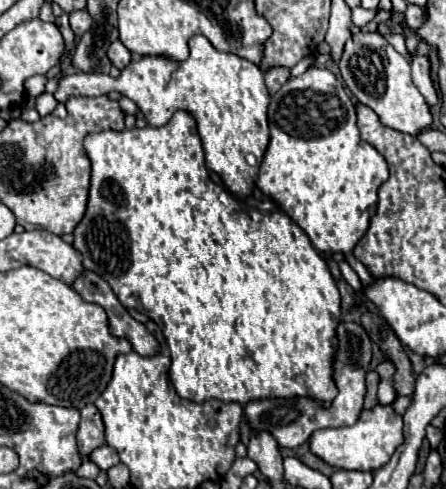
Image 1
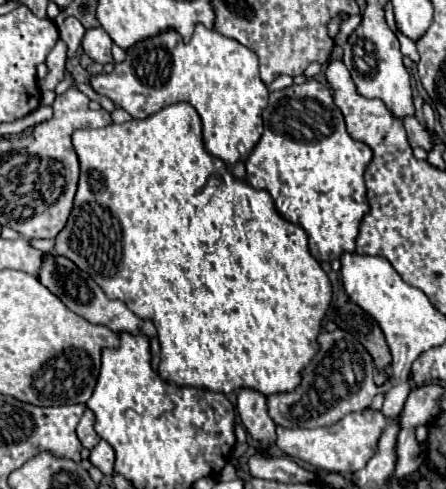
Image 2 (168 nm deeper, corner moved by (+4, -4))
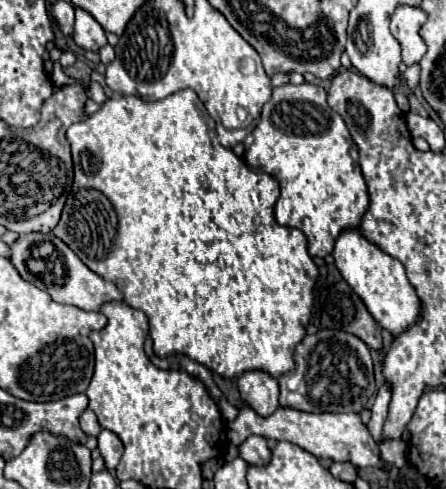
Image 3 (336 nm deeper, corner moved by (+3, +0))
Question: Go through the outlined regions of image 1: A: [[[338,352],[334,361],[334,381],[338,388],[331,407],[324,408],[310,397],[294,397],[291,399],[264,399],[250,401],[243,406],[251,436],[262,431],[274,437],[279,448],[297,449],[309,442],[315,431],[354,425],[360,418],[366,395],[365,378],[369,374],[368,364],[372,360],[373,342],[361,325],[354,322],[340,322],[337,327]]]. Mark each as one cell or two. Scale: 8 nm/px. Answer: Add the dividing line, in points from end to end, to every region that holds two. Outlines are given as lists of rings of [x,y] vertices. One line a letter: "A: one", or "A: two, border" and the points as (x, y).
A: one

